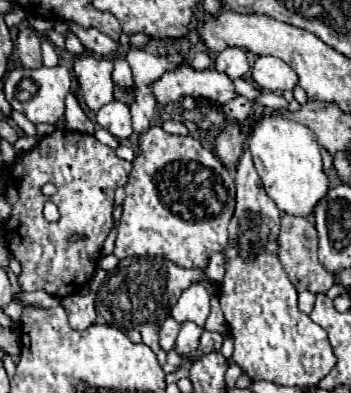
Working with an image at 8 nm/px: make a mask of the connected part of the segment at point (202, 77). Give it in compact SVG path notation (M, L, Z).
M182 64L180 68L166 72L158 82L152 84L152 90L160 104L178 102L184 96L202 96L226 104L238 96L234 90L234 82L226 74L216 70L200 72L190 68L188 64Z

